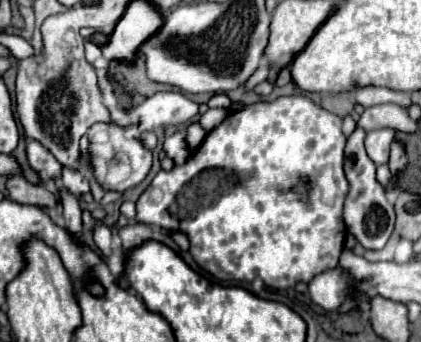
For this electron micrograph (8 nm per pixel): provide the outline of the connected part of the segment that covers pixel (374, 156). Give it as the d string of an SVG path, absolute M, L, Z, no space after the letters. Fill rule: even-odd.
M382 127L382 129L374 129L366 133L366 151L368 157L376 163L388 163L388 153L390 153L390 143L394 141L396 131L390 127Z

